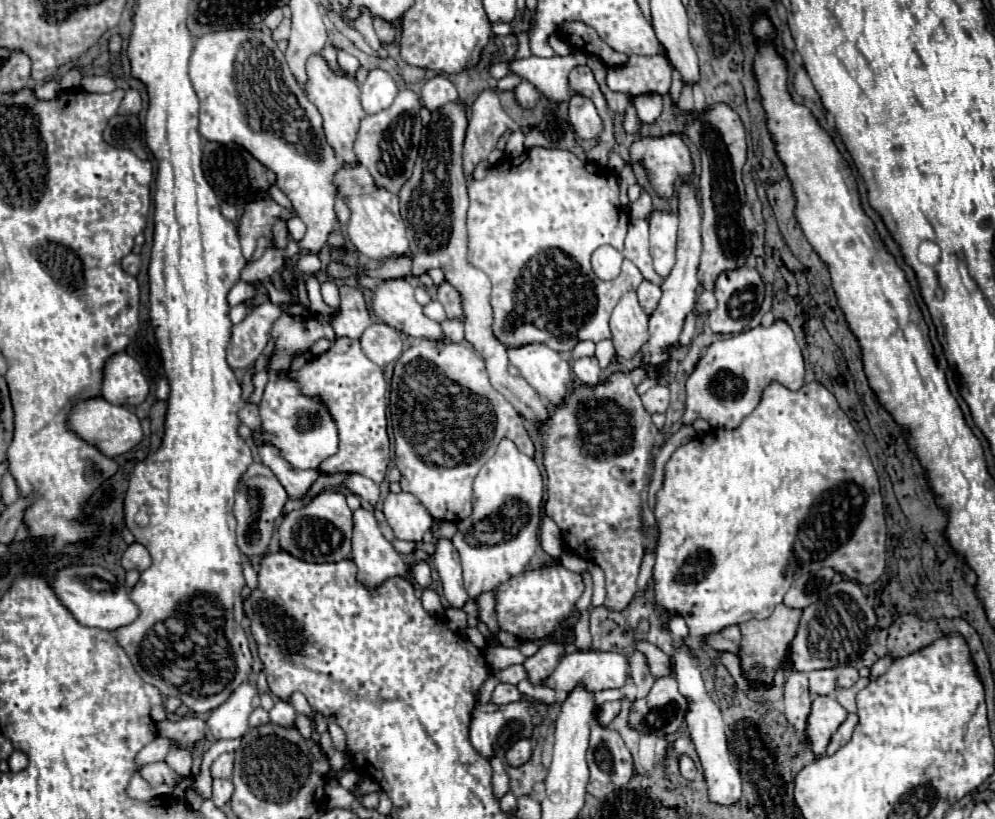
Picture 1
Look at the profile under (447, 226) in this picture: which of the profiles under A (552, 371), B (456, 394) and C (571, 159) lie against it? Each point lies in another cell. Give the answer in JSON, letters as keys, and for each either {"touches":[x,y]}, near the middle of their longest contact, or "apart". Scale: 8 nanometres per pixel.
{"A":{"touches":[533,388]},"B":{"touches":[492,385]},"C":{"touches":[480,268]}}

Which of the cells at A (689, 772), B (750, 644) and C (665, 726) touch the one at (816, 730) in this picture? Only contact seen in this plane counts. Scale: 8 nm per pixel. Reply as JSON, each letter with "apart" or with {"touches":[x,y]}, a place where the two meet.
{"A":"apart","B":"apart","C":"apart"}

